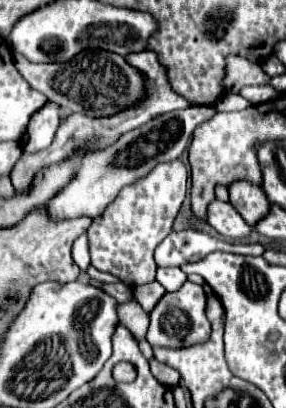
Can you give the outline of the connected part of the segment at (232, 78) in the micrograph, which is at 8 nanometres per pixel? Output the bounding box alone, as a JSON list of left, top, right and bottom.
[223,56,269,94]

